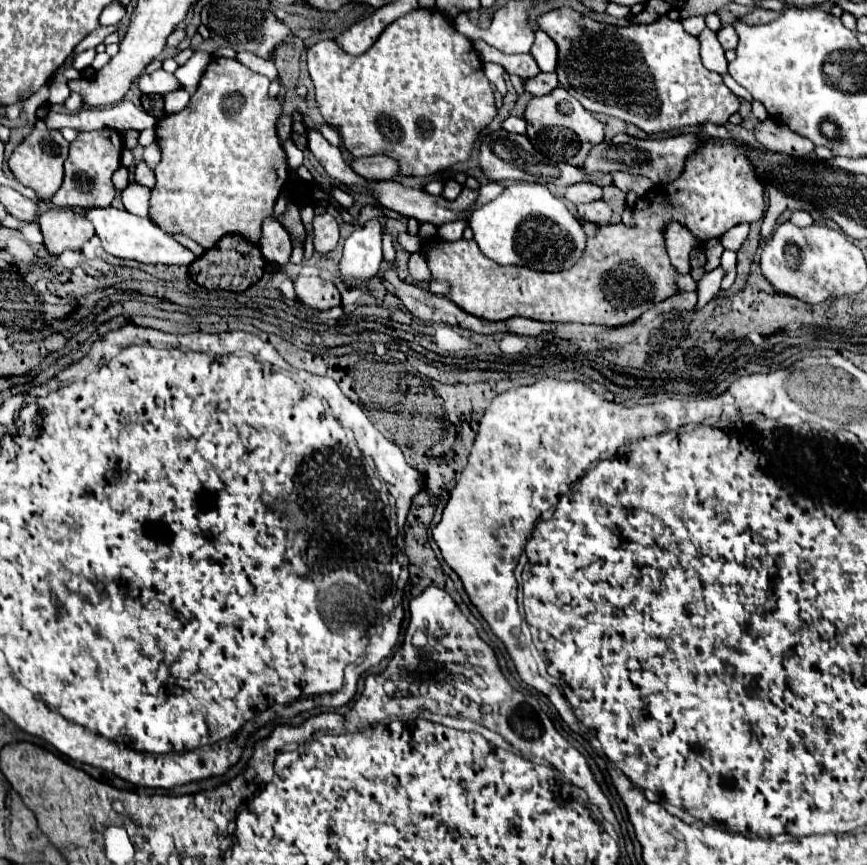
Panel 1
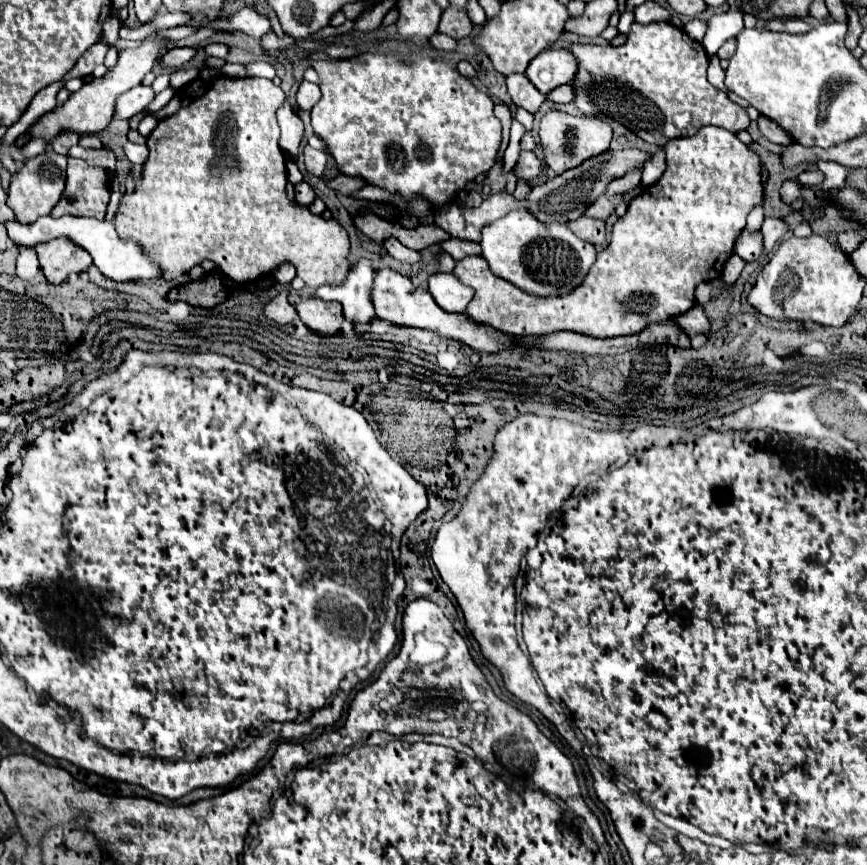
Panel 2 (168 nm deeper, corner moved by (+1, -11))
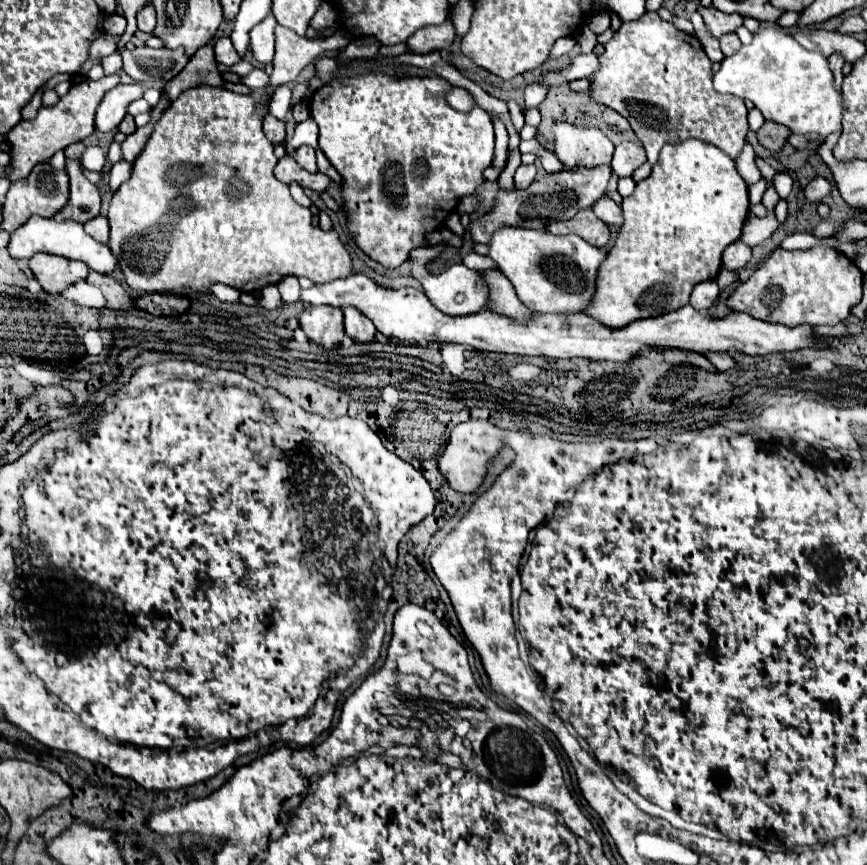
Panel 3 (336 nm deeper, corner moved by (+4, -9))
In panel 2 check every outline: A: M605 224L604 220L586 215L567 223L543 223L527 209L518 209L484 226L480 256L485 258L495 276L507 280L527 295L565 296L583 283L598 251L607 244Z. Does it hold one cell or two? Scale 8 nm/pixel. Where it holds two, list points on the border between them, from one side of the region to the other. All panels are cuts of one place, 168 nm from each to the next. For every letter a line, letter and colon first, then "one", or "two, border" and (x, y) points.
A: two, border (567, 223), (566, 225), (578, 237), (588, 241), (598, 250)

